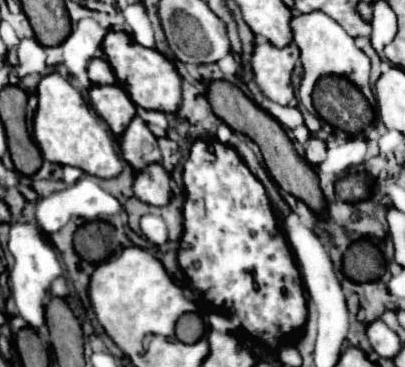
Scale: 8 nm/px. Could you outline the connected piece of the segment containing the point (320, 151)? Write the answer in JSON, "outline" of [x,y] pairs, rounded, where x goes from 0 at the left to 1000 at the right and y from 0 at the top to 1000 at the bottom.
{"outline":[[[768,371],[768,376],[763,376],[763,387],[758,387],[758,398],[753,398],[753,425],[758,425],[758,441],[768,441],[773,452],[793,447],[793,441],[802,436],[802,409],[807,409],[802,381]]]}

